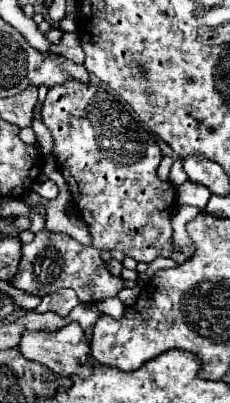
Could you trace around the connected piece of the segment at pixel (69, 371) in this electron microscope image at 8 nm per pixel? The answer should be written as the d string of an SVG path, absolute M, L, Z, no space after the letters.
M68 324L66 328L60 328L56 332L34 332L34 330L26 330L22 332L22 338L16 346L20 350L20 354L32 362L38 362L50 370L54 370L60 376L80 376L86 378L92 372L92 364L88 360L90 356L90 346L84 338L84 330L78 328L78 324Z

